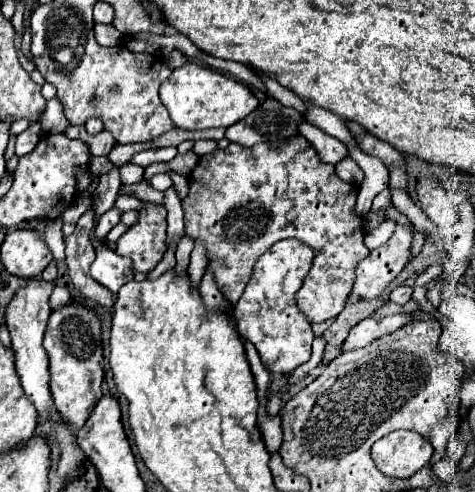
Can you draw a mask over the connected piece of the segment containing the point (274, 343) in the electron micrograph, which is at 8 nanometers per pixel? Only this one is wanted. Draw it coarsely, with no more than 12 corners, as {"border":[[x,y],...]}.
{"border":[[283,239],[259,257],[233,309],[269,373],[311,357],[295,307],[311,247]]}

